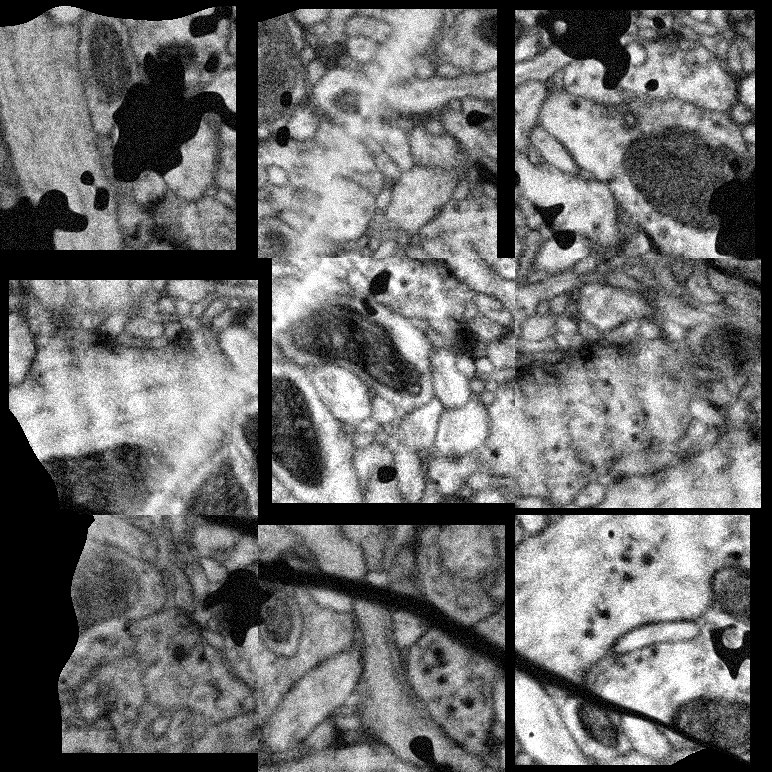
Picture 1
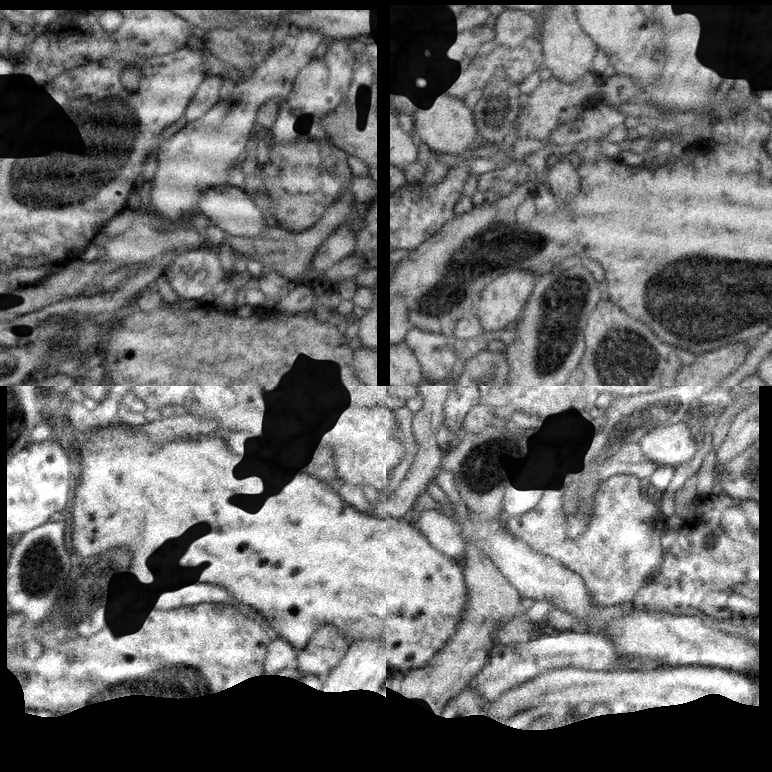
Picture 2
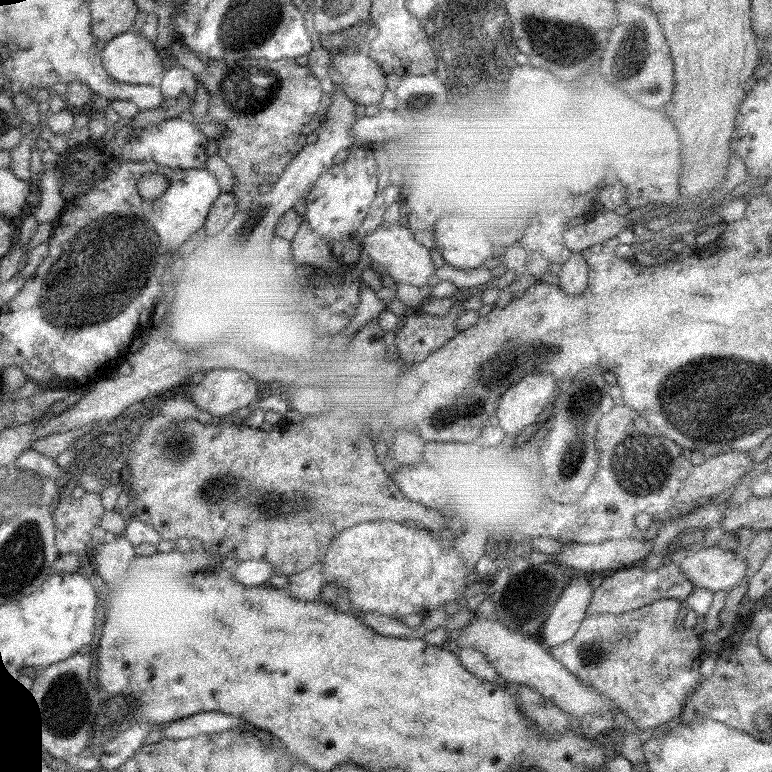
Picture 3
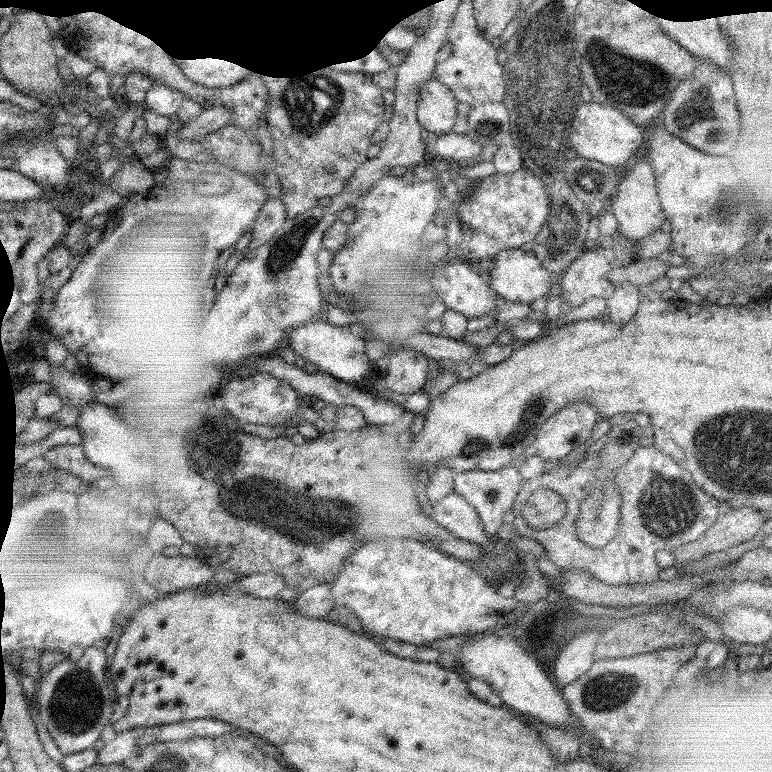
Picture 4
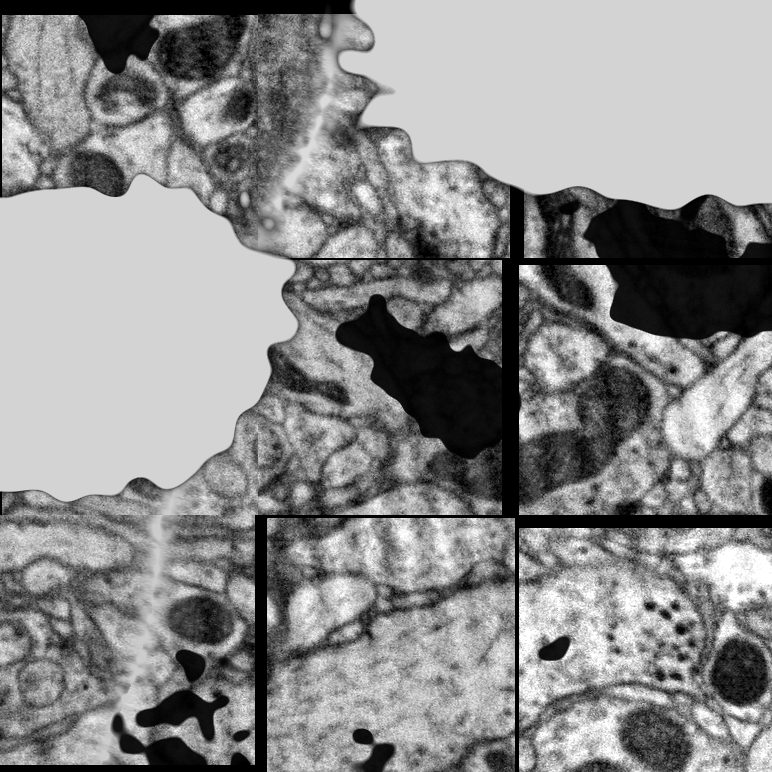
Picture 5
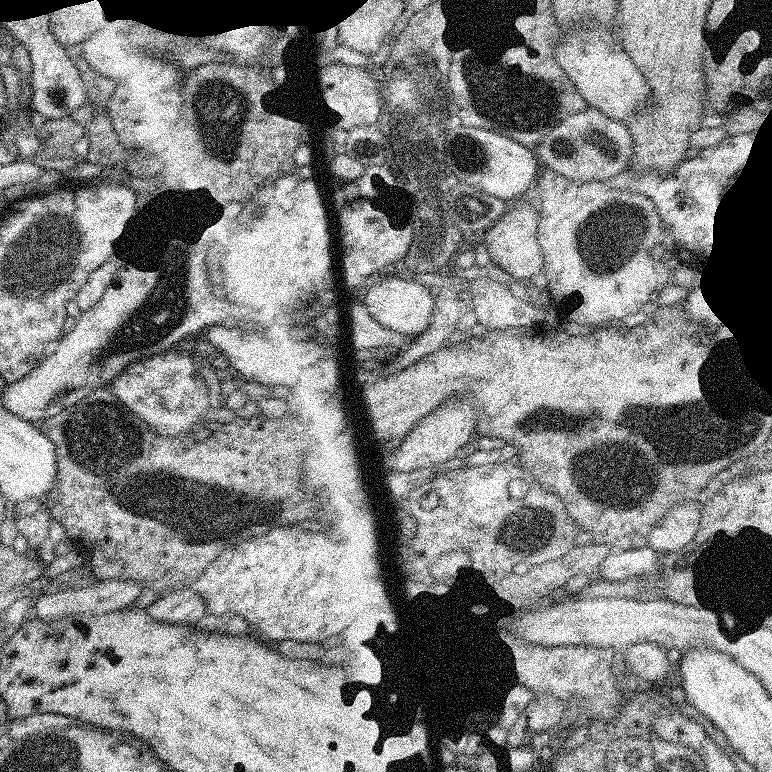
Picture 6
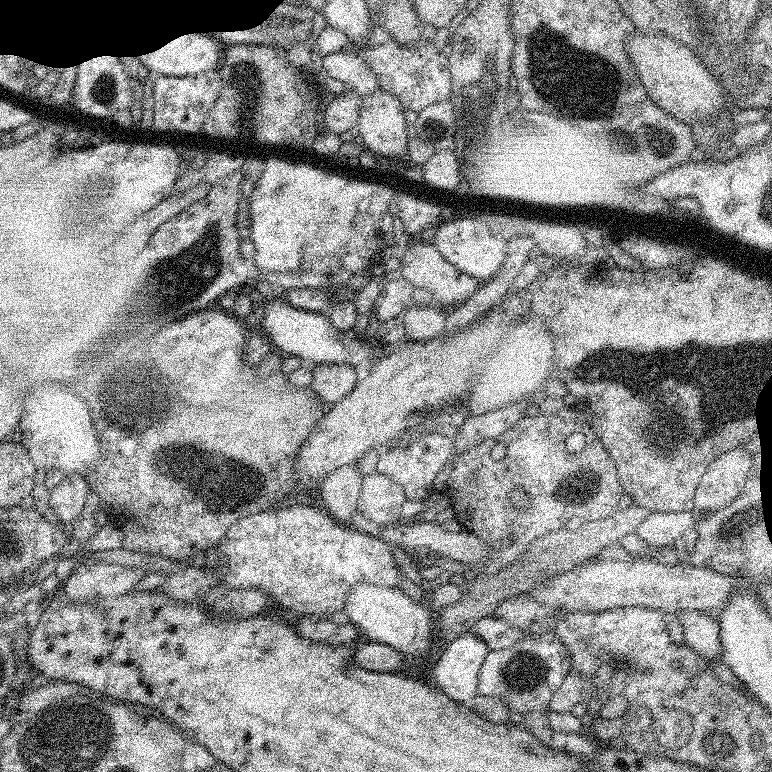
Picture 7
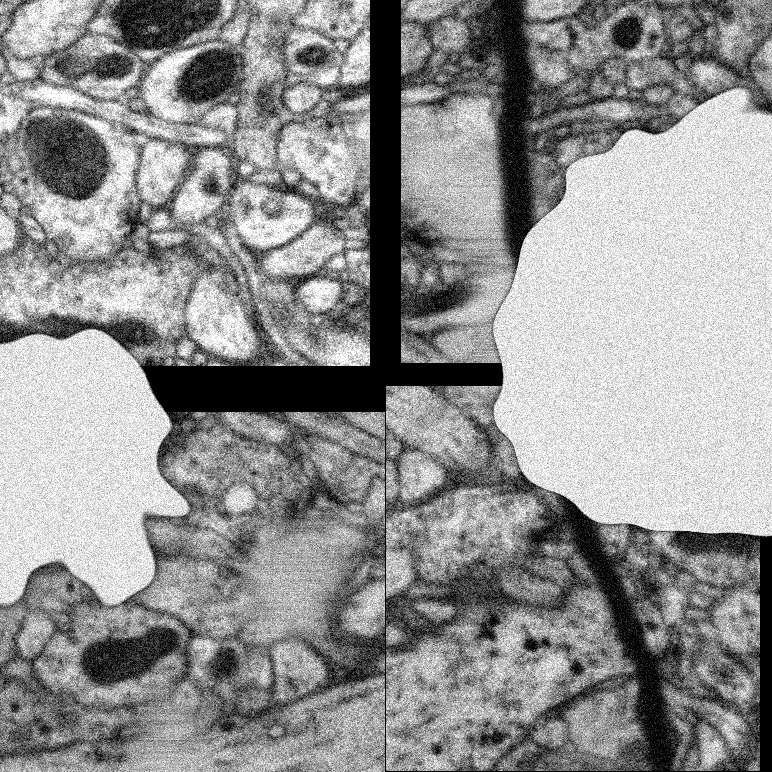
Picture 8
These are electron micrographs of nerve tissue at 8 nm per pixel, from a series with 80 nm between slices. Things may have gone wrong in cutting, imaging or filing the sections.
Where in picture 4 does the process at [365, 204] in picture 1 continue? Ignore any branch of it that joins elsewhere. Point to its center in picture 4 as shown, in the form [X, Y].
[517, 277]

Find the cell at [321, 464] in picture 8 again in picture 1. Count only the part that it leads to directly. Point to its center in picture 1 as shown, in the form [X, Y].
[419, 428]

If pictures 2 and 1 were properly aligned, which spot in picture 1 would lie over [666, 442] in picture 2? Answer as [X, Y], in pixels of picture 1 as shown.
[211, 540]

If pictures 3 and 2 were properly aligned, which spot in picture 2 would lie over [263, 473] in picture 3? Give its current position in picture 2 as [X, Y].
[231, 359]

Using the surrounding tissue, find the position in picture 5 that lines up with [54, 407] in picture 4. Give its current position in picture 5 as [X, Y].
[771, 369]

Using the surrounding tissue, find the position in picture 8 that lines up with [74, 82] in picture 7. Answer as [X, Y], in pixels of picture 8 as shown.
[667, 23]

